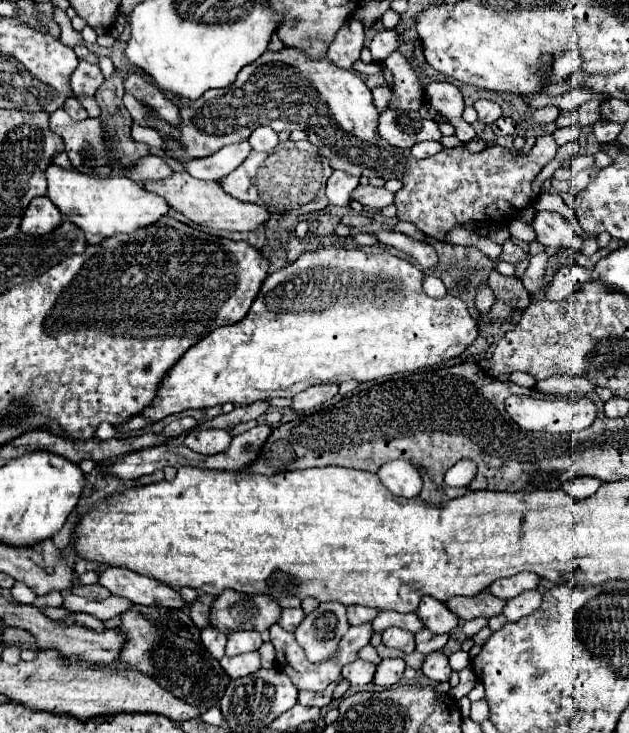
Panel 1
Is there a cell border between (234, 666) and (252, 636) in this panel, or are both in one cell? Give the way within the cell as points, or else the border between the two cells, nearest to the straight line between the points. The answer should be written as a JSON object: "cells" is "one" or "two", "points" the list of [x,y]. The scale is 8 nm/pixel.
{"cells":"two","points":[[226,654],[229,657],[234,657],[237,655],[250,653],[251,651],[258,651]]}

